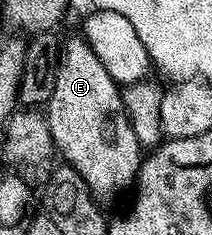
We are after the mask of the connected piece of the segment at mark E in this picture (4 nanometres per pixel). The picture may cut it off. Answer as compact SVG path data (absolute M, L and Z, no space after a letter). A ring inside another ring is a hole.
M76 35L63 42L62 53L60 68L56 71L56 86L46 102L46 116L52 142L56 145L56 153L64 156L61 158L72 165L74 171L82 175L82 179L86 179L86 187L90 187L93 197L112 197L135 182L136 174L140 172L142 146L124 107L121 86L110 75L110 71L102 67L102 59L94 55L90 43L85 41L83 36Z

